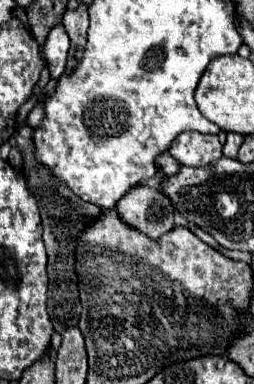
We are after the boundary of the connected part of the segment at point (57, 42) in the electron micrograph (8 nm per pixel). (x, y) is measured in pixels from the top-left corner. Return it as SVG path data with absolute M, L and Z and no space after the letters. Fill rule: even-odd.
M60 23L51 29L44 47L46 66L52 79L59 79L64 72L69 49L70 38Z

